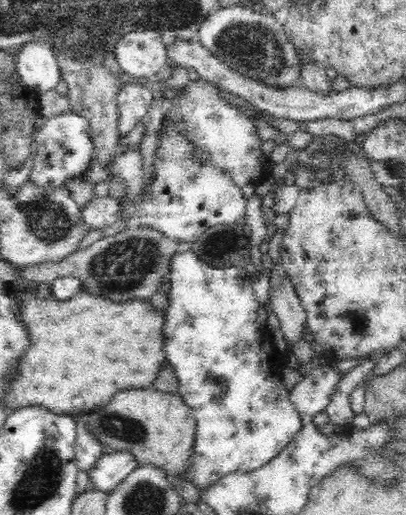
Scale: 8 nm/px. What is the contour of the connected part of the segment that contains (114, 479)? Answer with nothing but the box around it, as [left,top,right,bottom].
[88,451,139,492]

